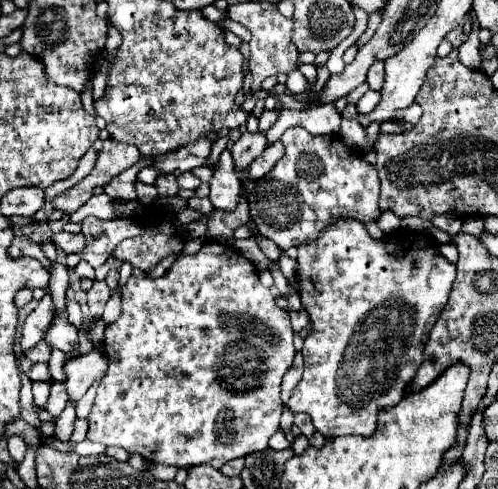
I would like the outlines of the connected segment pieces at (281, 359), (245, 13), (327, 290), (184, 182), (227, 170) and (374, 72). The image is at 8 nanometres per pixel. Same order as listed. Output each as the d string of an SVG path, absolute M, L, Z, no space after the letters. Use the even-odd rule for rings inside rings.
M208 241L202 249L194 255L178 255L172 267L160 279L136 279L130 277L122 291L122 315L118 321L106 325L106 339L104 339L104 353L108 355L108 373L98 383L96 403L88 417L90 441L100 441L104 445L118 445L130 453L138 453L142 459L152 463L176 465L176 467L194 467L194 465L210 465L220 469L224 463L246 457L250 453L264 451L268 447L268 439L278 431L280 415L282 415L282 401L280 401L280 383L284 373L290 369L294 361L294 345L292 345L292 327L290 317L284 309L280 309L266 289L258 281L258 269L242 257L234 247L220 245L216 241Z
M236 3L228 7L228 17L240 25L244 25L252 33L250 41L250 73L252 73L252 87L258 91L260 81L270 75L290 73L296 69L298 49L292 45L292 19L286 19L274 3Z
M338 221L336 225L332 225L332 229L324 229L324 233L320 233L320 241L314 241L312 245L300 245L300 249L298 249L298 277L300 277L300 287L302 287L300 299L302 299L302 305L304 305L304 309L308 311L308 315L310 315L310 319L314 323L314 331L304 339L304 349L302 349L304 375L302 375L302 381L296 385L296 389L290 395L290 401L286 405L288 405L288 409L292 413L308 413L312 417L314 427L326 439L342 437L342 435L370 437L374 433L376 423L378 423L378 411L394 407L404 397L408 383L412 381L412 377L416 375L416 369L422 363L422 349L424 349L424 343L428 339L428 333L430 333L434 321L438 319L438 315L442 313L442 309L444 309L444 305L448 301L448 293L450 293L450 287L454 283L454 277L456 277L456 267L436 253L436 245L422 249L420 245L422 243L430 243L430 239L426 239L426 237L422 237L418 233L396 235L394 239L396 239L396 243L400 243L404 247L404 255L400 259L394 259L392 255L388 255L386 241L372 239L366 233L366 227L360 225L360 221ZM338 383L348 383L348 393L346 395L340 395L342 391L340 391Z
M186 171L186 173L182 173L182 175L178 177L178 185L180 185L182 189L198 189L200 183L202 183L202 181L200 181L194 173L190 173L190 171Z
M226 149L218 159L218 167L216 167L212 183L210 183L210 201L212 201L214 209L234 211L240 201L240 193L242 193L242 187L234 175L232 155Z
M376 61L376 65L372 65L372 69L368 71L368 87L380 91L382 83L384 83L384 63Z

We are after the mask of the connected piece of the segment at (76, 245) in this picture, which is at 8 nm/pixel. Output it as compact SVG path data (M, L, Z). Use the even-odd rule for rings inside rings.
M62 231L62 233L52 235L50 241L52 241L56 247L60 247L64 253L78 253L78 251L84 249L84 235L82 235L82 233L72 235L72 233Z

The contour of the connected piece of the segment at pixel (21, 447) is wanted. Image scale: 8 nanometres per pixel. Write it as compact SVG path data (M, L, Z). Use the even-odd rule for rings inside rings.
M10 437L10 439L8 439L8 453L10 453L10 457L12 457L16 463L20 463L20 461L24 459L24 455L26 455L24 439L22 439L22 437Z

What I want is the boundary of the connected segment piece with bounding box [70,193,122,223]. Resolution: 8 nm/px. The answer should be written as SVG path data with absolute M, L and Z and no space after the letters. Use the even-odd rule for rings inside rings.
M102 193L102 195L94 195L84 207L80 207L76 213L72 213L70 221L80 223L84 217L91 215L103 220L114 220L122 217L122 211L116 211L114 199L108 197L106 193Z

